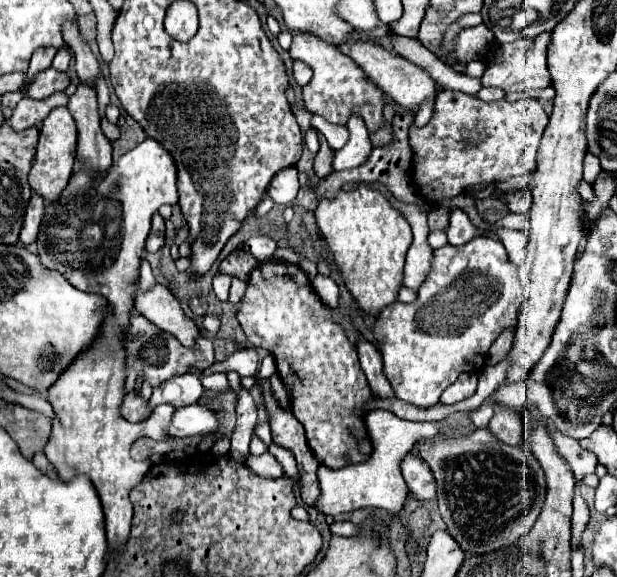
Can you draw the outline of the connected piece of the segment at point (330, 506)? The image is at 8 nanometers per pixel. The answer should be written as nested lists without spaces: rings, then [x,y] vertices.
[[[374,410],[366,414],[366,428],[370,430],[374,454],[366,462],[348,464],[342,470],[326,470],[326,466],[320,466],[318,480],[322,494],[318,498],[318,510],[330,516],[360,508],[380,508],[390,514],[398,514],[408,496],[408,486],[400,474],[400,460],[414,448],[414,442],[434,438],[446,426],[454,428],[456,424],[460,424],[462,418],[468,418],[468,412],[452,414],[442,422],[408,422],[386,410]]]

